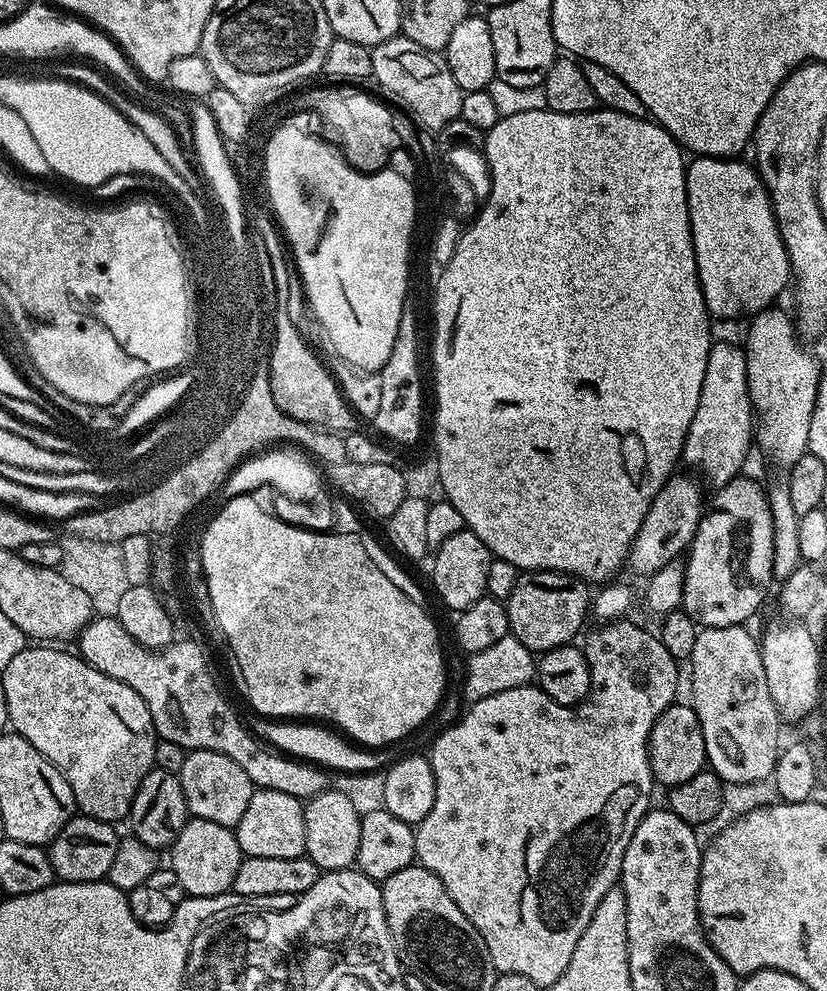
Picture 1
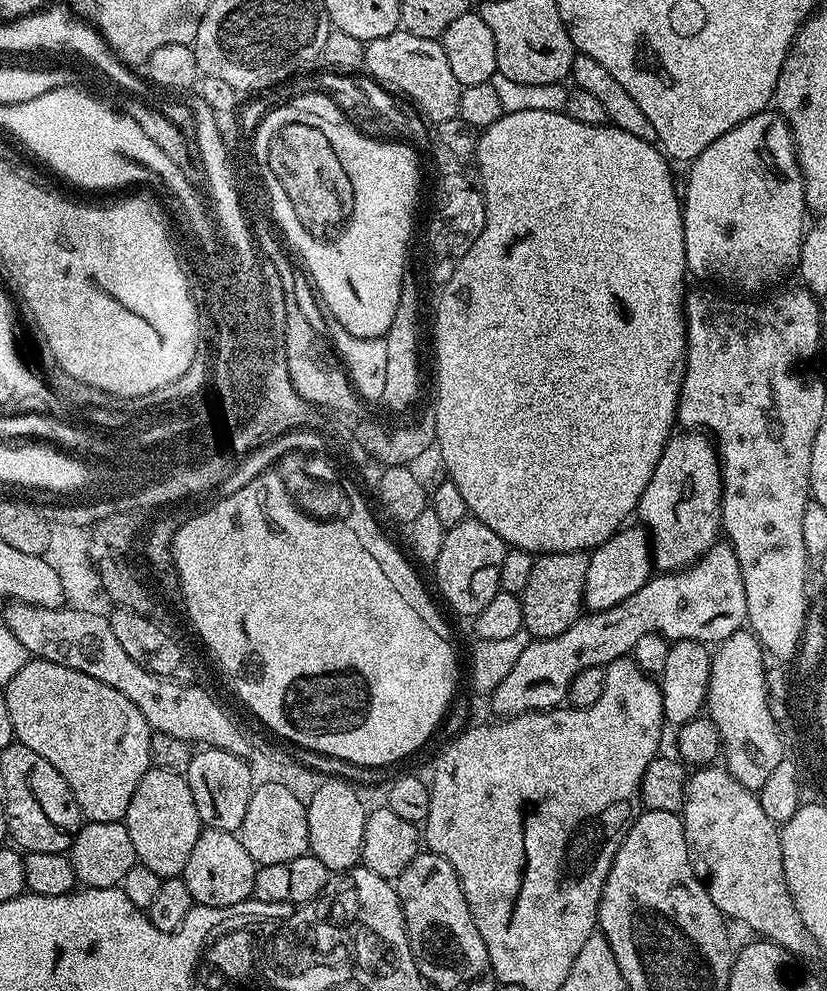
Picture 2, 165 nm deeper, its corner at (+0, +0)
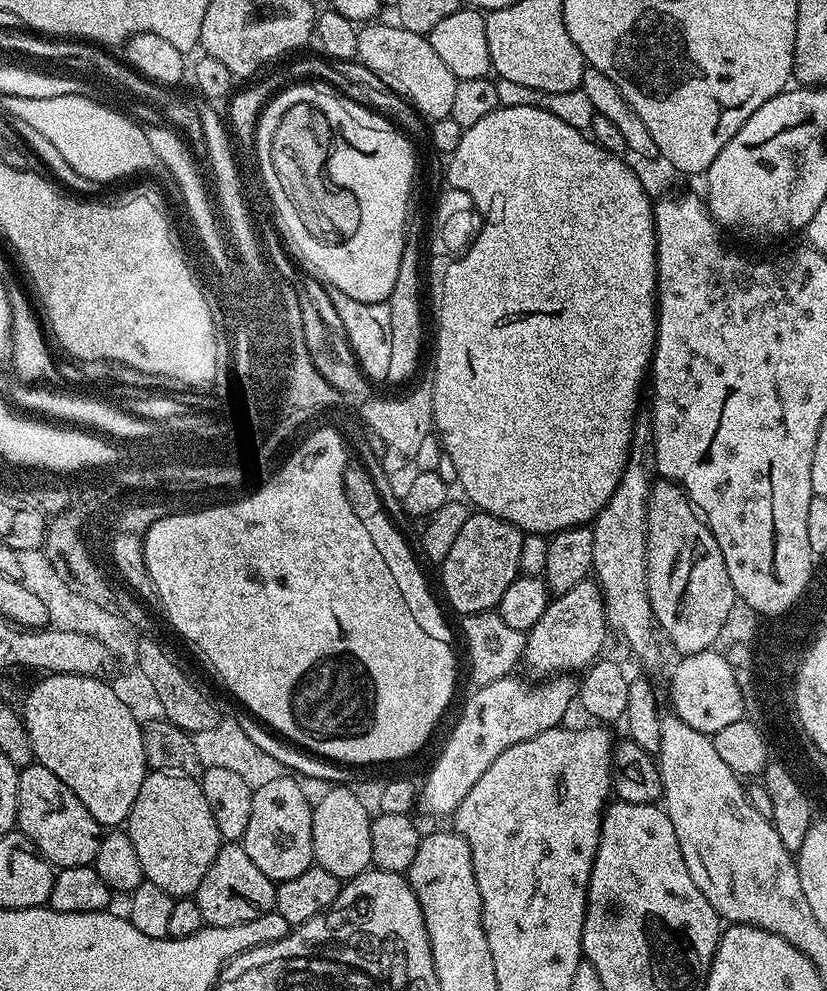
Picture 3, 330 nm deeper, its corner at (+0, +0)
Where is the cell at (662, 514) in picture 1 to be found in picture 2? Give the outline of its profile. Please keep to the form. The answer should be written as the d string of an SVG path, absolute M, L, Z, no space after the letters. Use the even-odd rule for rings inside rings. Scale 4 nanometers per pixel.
M625 526L620 531L615 532L609 540L591 549L588 558L590 567L586 570L586 586L584 587L584 608L588 612L610 610L614 606L618 606L618 602L626 602L626 598L630 598L630 594L642 590L642 586L653 575L654 561L652 559L650 537L643 527L635 527Z

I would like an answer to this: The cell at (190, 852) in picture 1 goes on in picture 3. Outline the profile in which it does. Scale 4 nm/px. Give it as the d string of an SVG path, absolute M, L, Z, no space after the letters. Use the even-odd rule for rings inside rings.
M228 842L220 847L210 870L206 870L206 878L202 878L202 886L198 886L195 897L198 910L202 910L202 918L208 926L238 926L238 922L250 922L262 914L273 911L276 907L276 884L254 862L250 862L250 854L239 843Z

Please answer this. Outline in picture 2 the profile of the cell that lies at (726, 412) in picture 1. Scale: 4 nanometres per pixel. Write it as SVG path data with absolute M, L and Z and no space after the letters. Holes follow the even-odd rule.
M684 430L679 434L673 435L662 450L638 509L639 523L650 537L652 559L661 573L691 568L711 550L722 532L718 449L712 437L703 431Z

